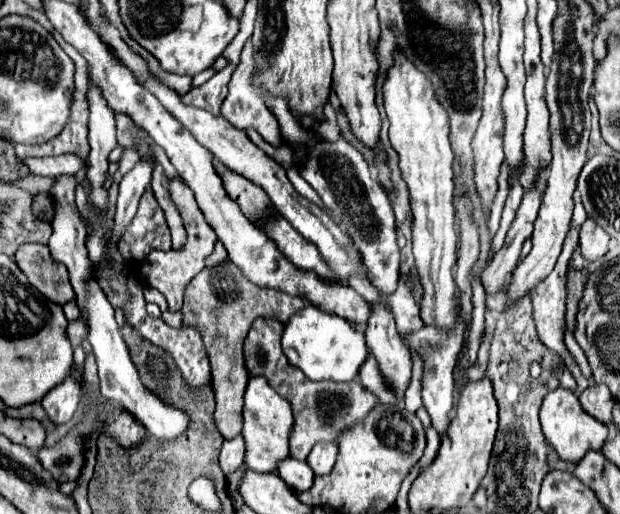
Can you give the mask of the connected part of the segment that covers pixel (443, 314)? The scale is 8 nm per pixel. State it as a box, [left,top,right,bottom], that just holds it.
[384,54,458,328]

